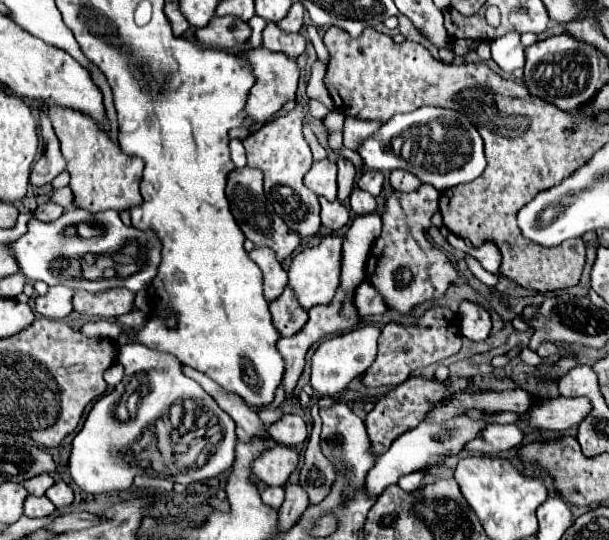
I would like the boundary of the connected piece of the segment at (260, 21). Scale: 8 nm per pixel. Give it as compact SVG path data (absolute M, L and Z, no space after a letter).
M254 16L248 22L252 29L252 34L249 38L249 44L247 50L256 49L256 47L260 47L260 39L262 39L262 31L267 25L267 21L259 16Z

